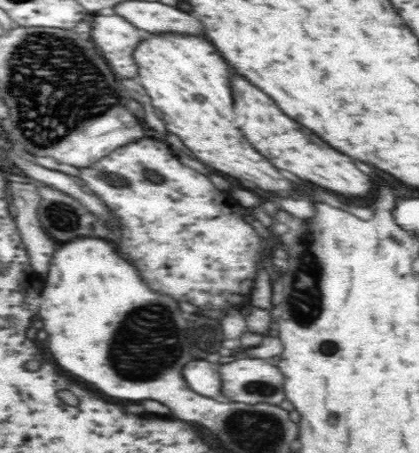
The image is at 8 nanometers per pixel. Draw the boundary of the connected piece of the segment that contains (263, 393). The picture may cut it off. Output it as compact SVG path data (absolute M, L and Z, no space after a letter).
M244 358L220 368L222 390L228 398L244 404L280 404L286 400L282 373L260 358Z

